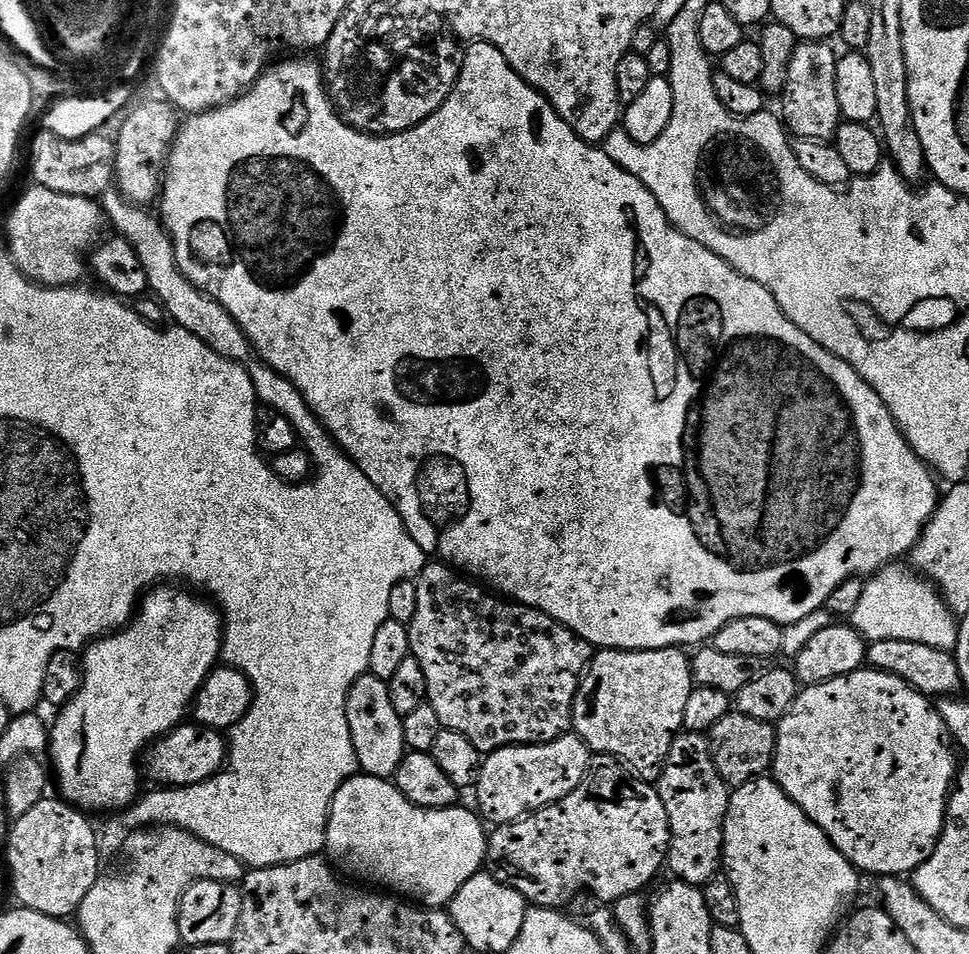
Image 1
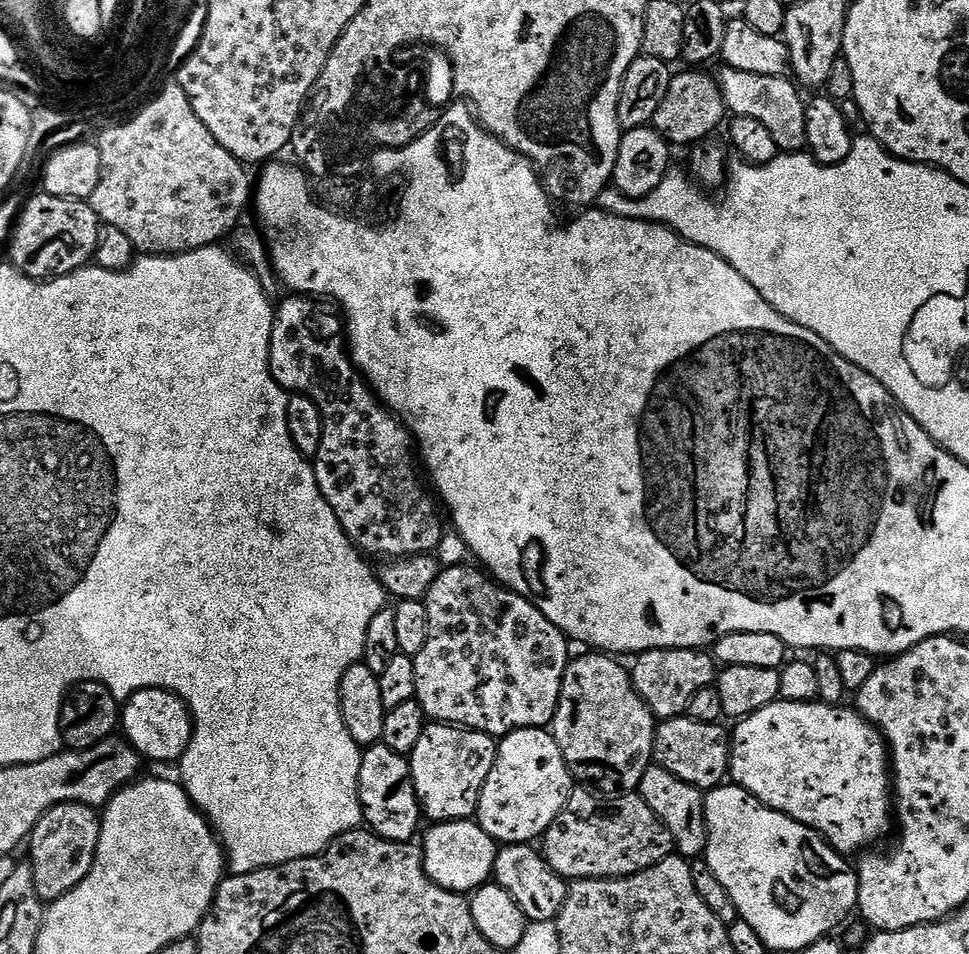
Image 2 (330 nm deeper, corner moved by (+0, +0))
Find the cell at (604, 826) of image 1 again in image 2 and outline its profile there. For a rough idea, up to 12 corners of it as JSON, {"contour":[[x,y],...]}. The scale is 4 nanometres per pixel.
{"contour":[[580,786],[542,837],[574,880],[633,876],[673,855],[639,794]]}

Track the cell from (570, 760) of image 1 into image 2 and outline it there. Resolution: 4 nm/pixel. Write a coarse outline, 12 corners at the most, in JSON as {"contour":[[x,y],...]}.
{"contour":[[551,731],[499,741],[474,819],[539,841],[573,791]]}

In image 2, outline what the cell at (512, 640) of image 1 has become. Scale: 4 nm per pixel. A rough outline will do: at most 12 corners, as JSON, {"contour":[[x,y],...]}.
{"contour":[[479,567],[428,591],[429,721],[547,729],[569,637]]}

